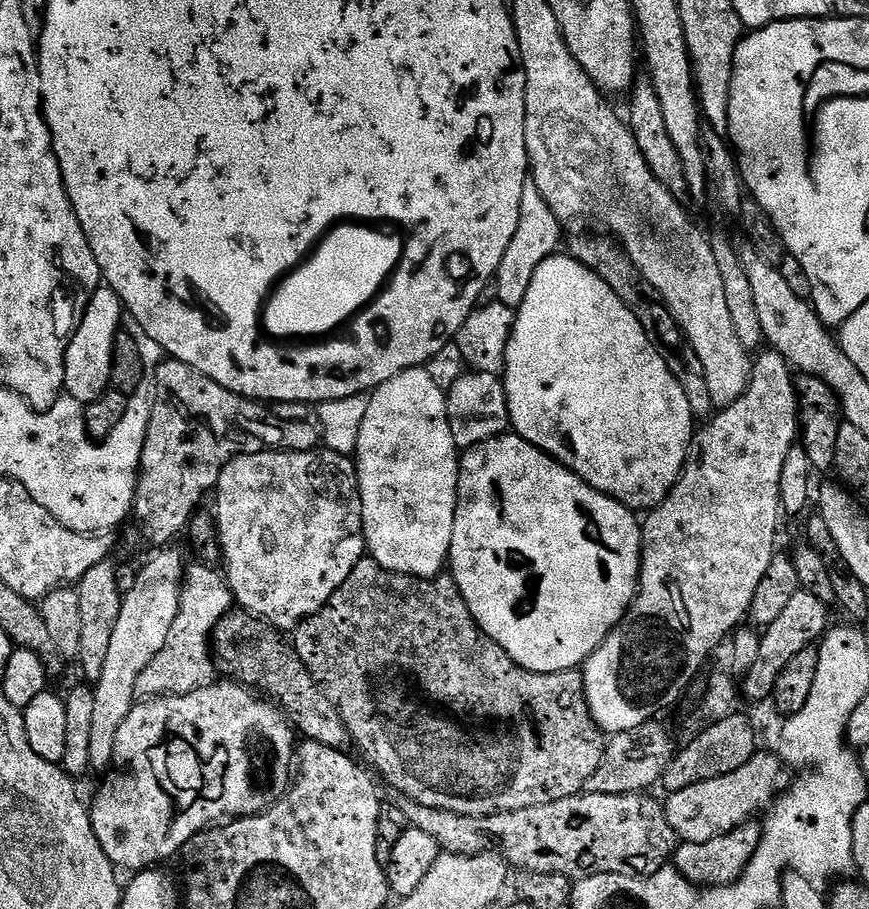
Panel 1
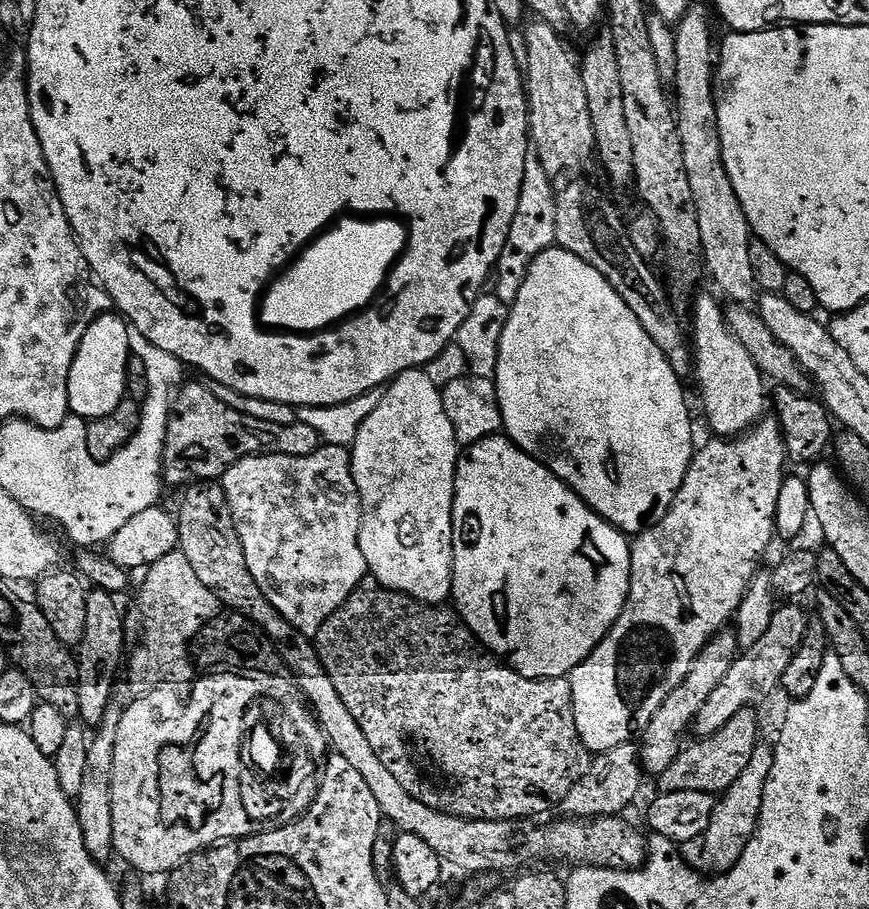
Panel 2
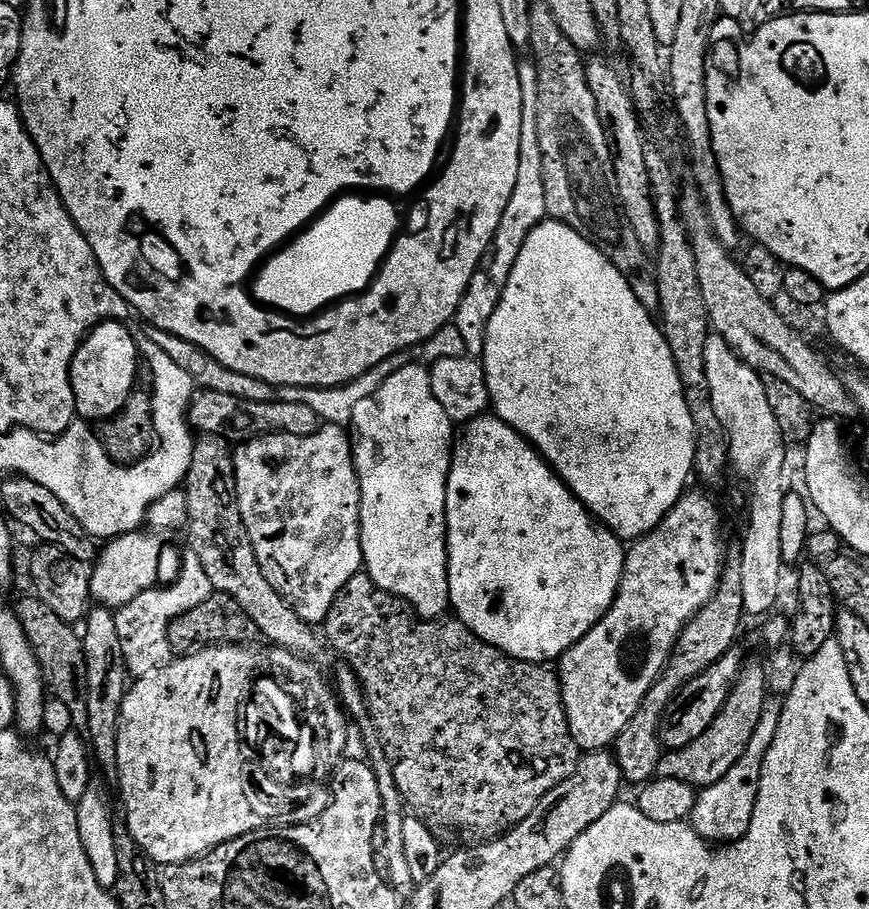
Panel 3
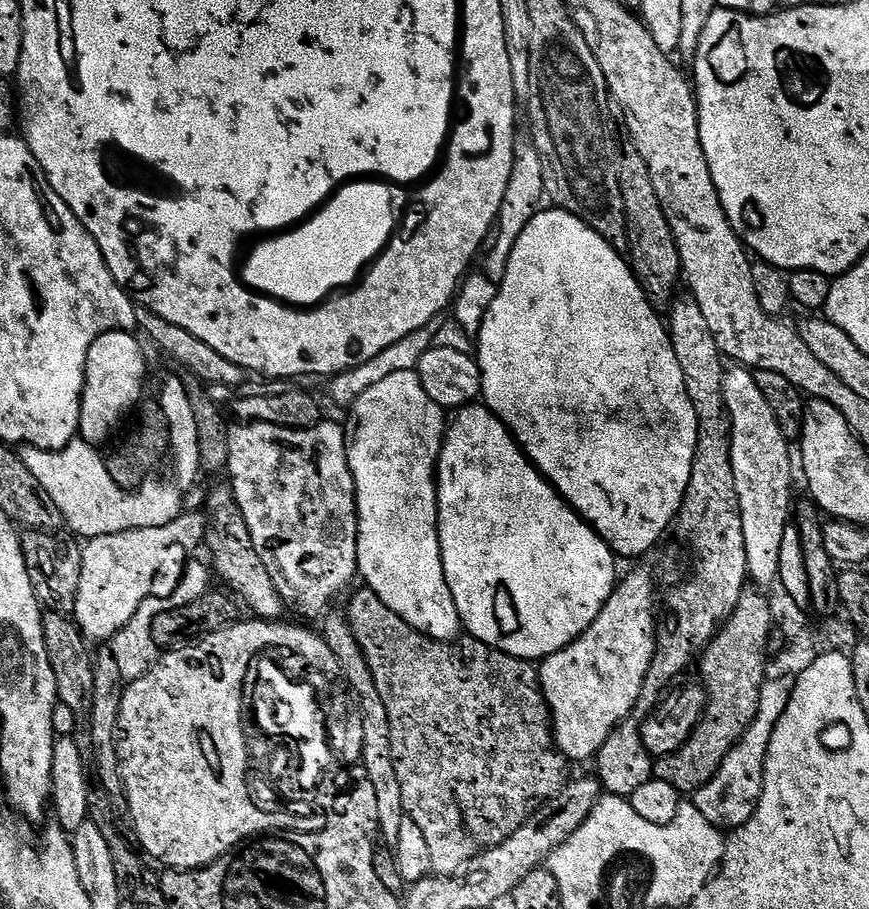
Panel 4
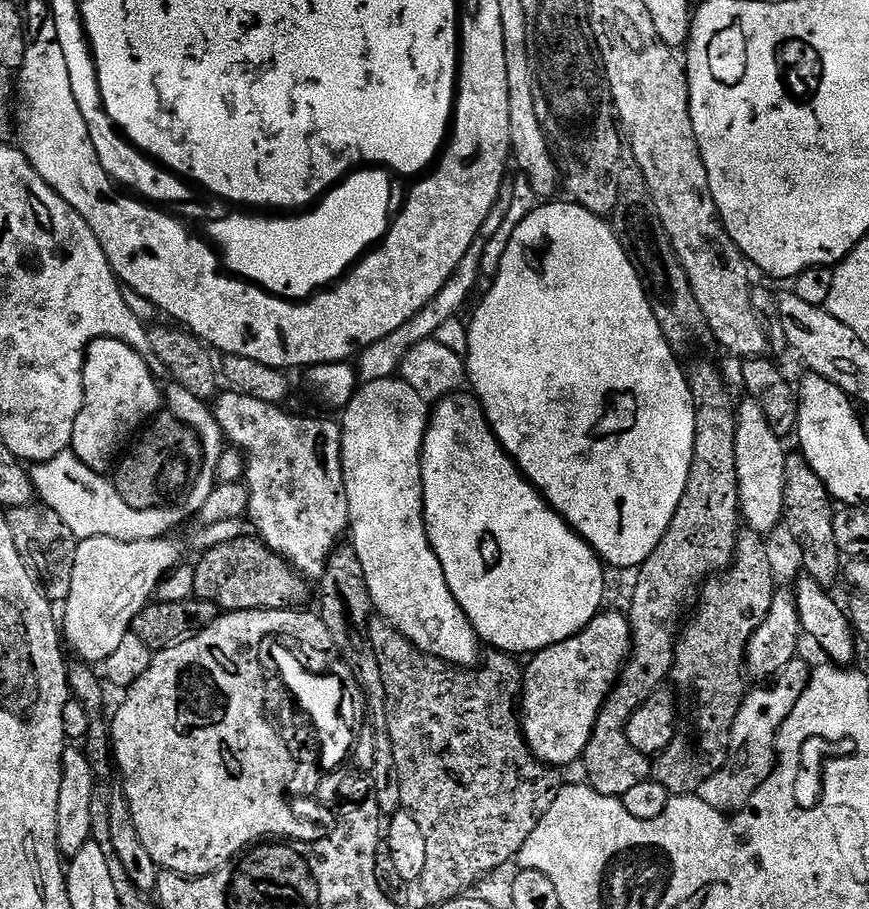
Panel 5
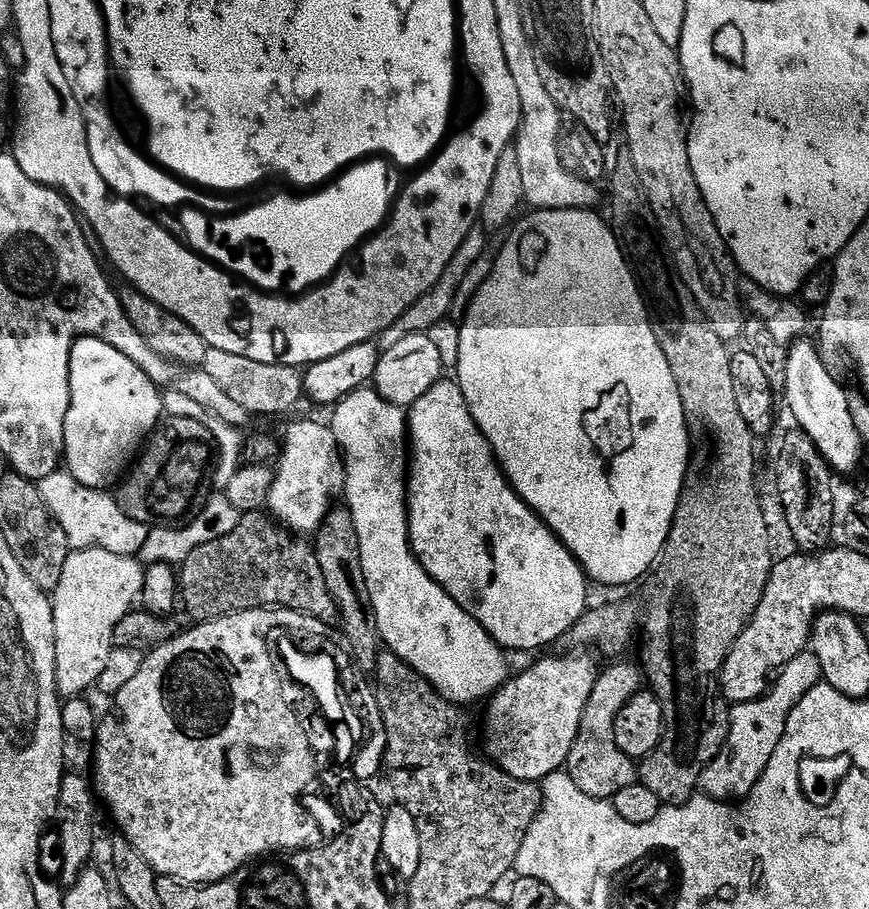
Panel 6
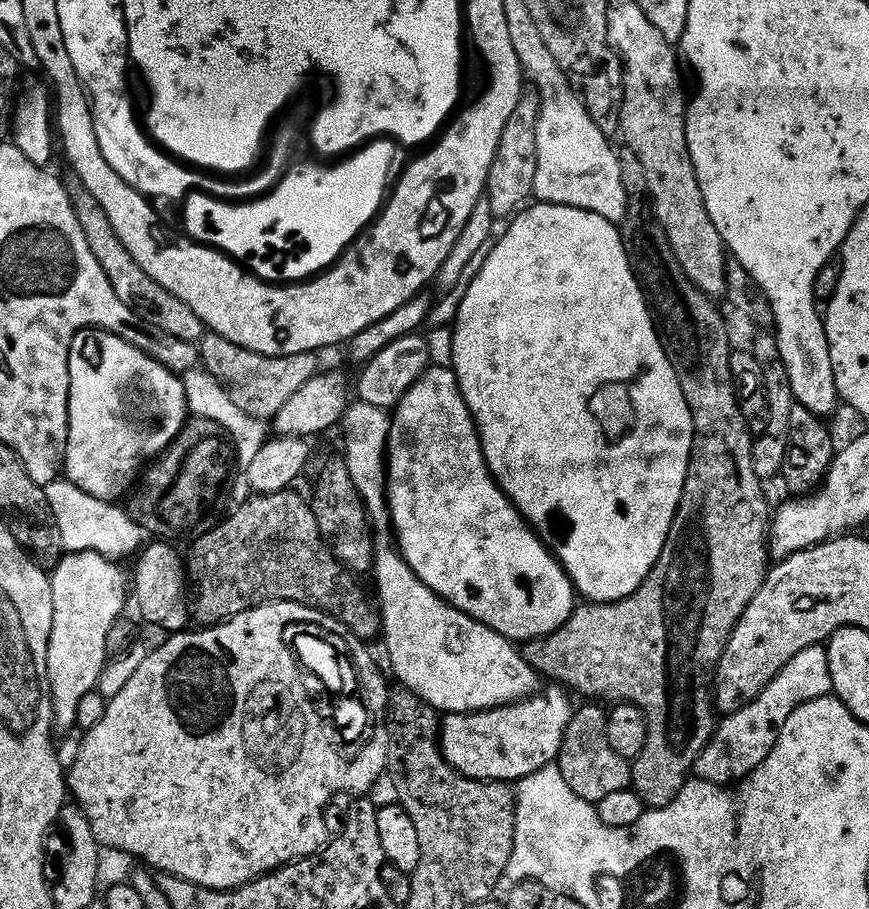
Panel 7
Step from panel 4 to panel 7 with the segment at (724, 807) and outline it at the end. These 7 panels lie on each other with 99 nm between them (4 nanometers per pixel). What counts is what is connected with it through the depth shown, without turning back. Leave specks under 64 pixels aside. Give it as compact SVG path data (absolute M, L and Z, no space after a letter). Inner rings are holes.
M823 647L802 650L786 667L758 694L754 702L750 702L742 710L725 715L719 721L716 735L696 760L694 776L697 780L705 780L711 784L735 785L744 780L774 750L778 738L782 734L782 726L786 726L786 718L798 710L806 702L814 702L818 698L829 695L833 691L830 674L830 662Z

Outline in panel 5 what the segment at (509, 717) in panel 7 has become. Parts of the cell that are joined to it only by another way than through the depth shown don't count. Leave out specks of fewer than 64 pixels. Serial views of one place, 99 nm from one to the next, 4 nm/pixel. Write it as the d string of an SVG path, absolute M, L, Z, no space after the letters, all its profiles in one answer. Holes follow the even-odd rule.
M601 611L600 615L589 622L584 631L570 637L566 642L558 642L554 646L544 648L531 657L532 660L523 669L522 685L522 727L524 740L532 755L546 766L564 770L567 764L572 764L583 757L586 746L598 716L608 695L616 687L620 672L629 656L632 655L632 625L625 613Z

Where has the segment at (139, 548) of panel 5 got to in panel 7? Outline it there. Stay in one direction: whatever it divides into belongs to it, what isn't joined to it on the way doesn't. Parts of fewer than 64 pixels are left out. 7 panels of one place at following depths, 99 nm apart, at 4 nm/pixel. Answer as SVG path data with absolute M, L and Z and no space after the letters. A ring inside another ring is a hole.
M68 552L51 573L54 594L54 626L48 651L48 677L52 687L54 718L59 731L73 731L78 706L86 694L97 691L100 675L110 657L106 638L110 626L125 615L124 599L129 599L130 584L124 581L119 563L93 552Z

